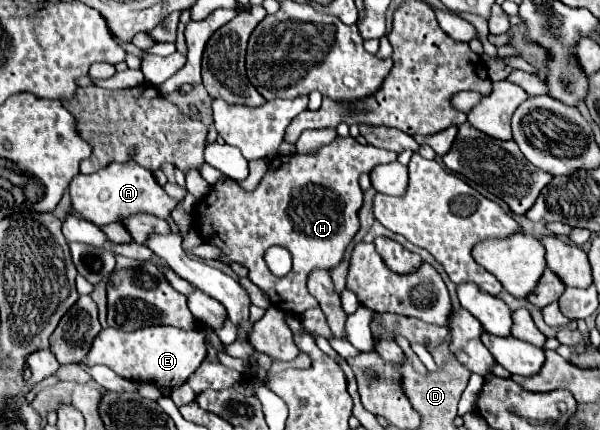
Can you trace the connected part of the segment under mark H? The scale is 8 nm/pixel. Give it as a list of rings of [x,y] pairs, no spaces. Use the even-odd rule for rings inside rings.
[[[336,137],[314,157],[278,155],[270,161],[268,173],[252,193],[240,189],[232,179],[212,185],[212,191],[194,211],[194,227],[206,243],[222,249],[220,261],[238,261],[248,267],[250,281],[266,291],[276,309],[302,315],[306,309],[318,307],[312,305],[312,295],[306,289],[308,275],[316,269],[336,269],[358,231],[360,175],[370,173],[380,163],[392,163],[396,157],[394,151],[362,145],[352,137]],[[272,245],[282,245],[292,253],[294,265],[284,277],[272,275],[264,263],[264,251]]]

